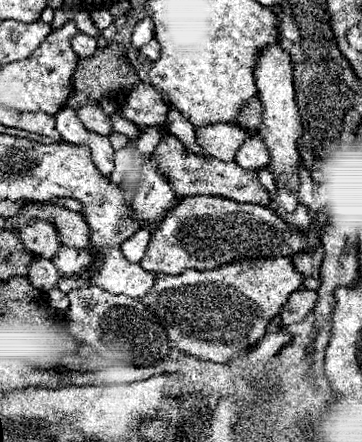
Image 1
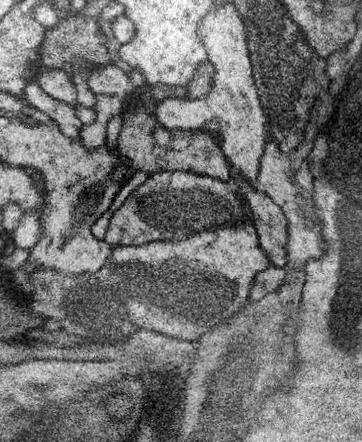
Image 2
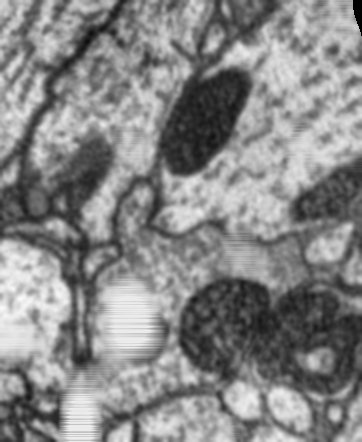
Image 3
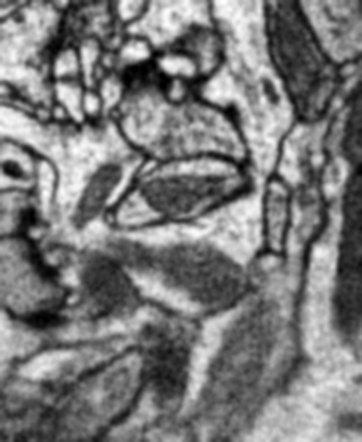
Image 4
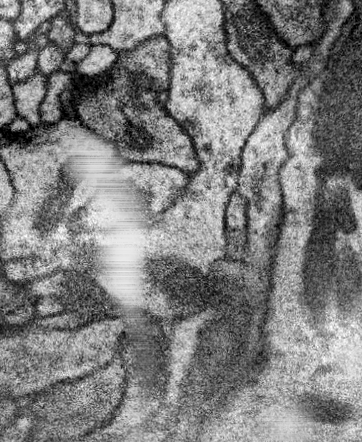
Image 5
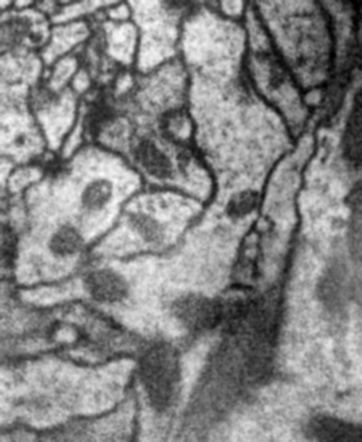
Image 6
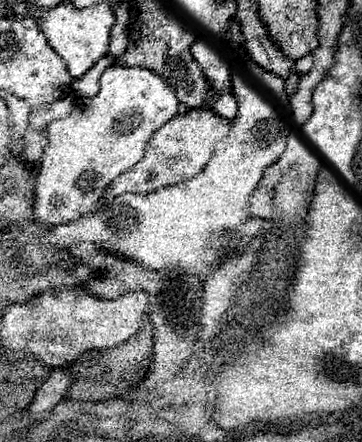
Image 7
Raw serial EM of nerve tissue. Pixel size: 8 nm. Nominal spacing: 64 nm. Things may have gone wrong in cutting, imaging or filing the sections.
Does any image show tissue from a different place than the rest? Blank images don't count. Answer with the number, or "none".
3

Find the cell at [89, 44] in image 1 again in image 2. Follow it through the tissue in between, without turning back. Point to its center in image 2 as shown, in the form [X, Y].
[47, 16]

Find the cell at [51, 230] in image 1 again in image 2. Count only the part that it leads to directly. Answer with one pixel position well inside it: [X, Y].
[11, 216]

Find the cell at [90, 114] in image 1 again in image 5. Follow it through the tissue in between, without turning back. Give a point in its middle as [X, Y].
[23, 68]

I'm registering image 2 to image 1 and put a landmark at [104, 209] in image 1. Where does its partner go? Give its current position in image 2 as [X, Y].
[73, 181]

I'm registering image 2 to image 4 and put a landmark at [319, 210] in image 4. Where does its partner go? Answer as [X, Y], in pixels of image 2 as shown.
[313, 231]

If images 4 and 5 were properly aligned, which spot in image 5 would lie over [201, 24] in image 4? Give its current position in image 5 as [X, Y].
[161, 39]

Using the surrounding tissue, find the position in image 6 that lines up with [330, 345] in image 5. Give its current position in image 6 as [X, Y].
[352, 370]

